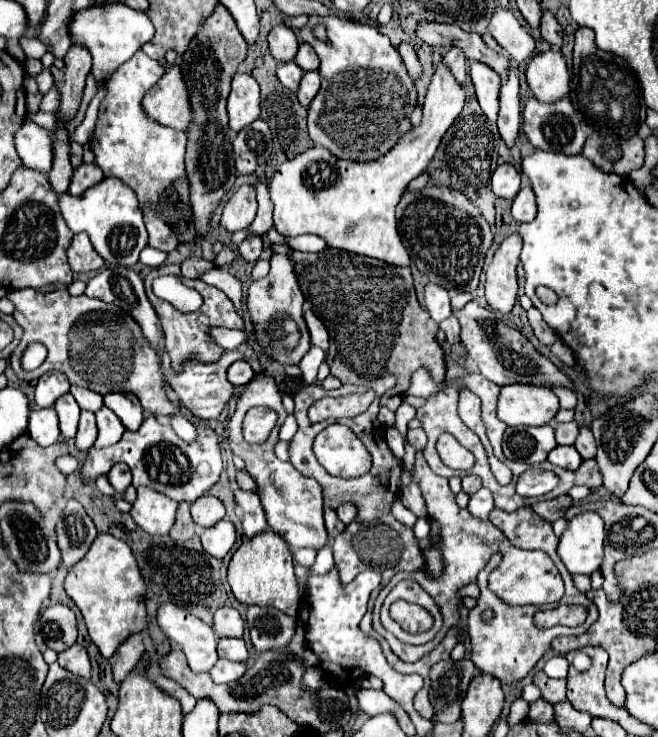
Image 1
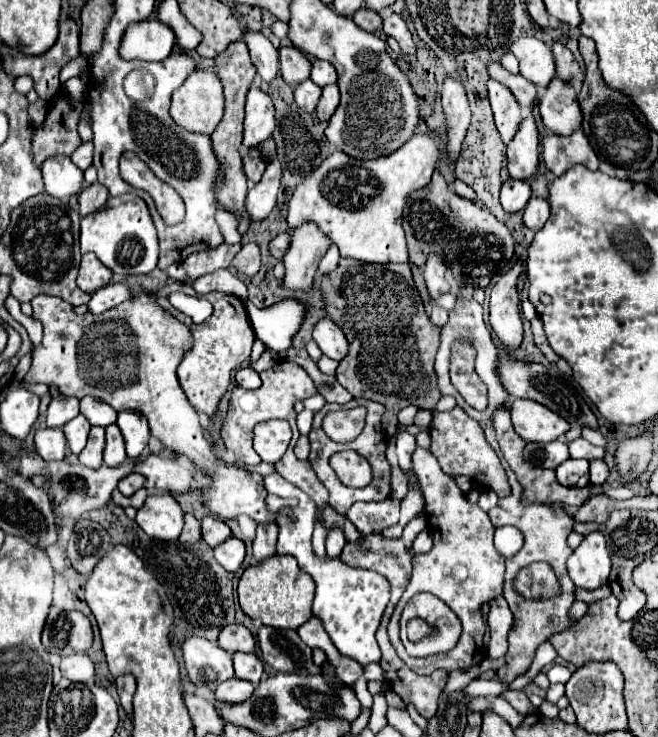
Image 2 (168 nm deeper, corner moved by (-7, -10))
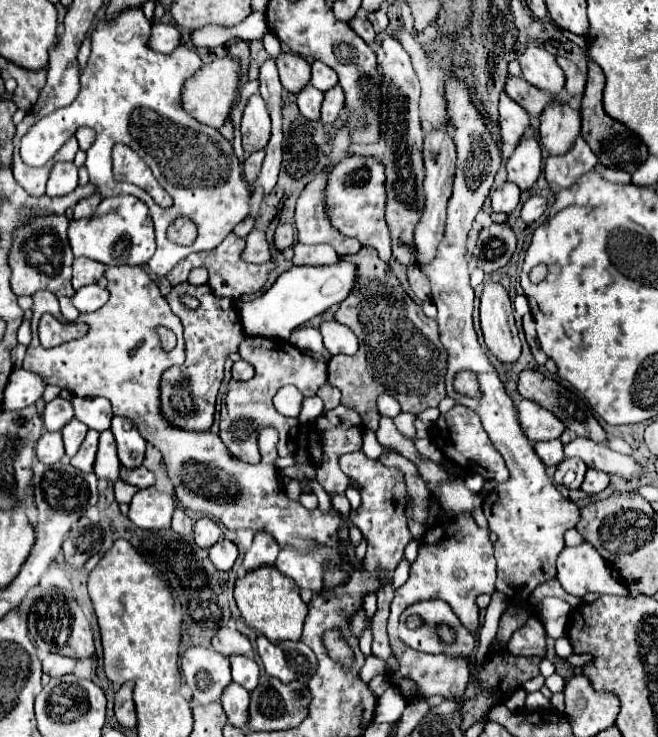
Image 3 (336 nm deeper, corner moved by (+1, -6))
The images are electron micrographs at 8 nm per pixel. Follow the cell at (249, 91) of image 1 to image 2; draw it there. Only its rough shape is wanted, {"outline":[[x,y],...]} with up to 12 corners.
{"outline":[[258,87],[248,91],[244,147],[272,137],[274,105]]}

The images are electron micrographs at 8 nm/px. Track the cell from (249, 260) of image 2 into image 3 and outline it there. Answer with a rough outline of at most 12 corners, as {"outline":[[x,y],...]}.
{"outline":[[262,231],[246,237],[246,263],[266,263],[270,245]]}

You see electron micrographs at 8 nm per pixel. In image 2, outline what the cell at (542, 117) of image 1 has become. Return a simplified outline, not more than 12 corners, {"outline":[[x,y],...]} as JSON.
{"outline":[[582,129],[548,133],[542,157],[556,177],[576,163],[598,169],[598,155]]}

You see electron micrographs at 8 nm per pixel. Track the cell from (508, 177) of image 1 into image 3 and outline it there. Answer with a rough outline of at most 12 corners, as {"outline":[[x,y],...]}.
{"outline":[[502,183],[492,193],[492,209],[512,213],[520,201],[514,183]]}

